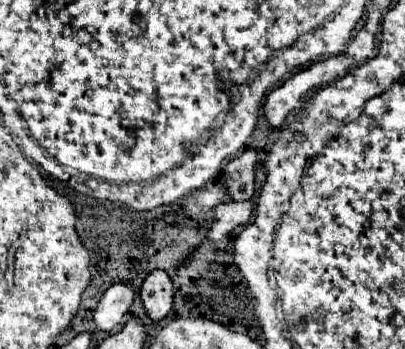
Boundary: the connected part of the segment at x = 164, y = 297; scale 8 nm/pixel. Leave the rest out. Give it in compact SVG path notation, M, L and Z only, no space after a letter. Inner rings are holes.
M153 270L141 284L139 294L145 316L149 316L153 322L159 322L169 314L173 306L173 288L169 276L163 270Z

